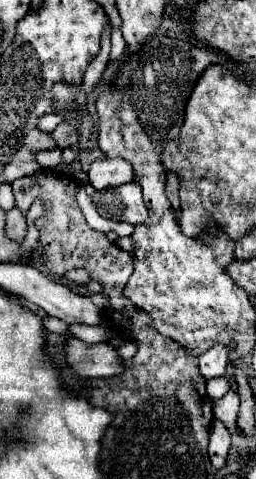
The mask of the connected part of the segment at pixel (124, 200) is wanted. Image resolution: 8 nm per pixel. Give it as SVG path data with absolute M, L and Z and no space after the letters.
M137 182L97 192L95 204L99 208L99 214L107 220L143 224L149 218L149 208L143 200L143 192Z

